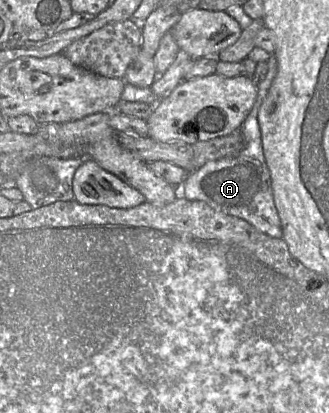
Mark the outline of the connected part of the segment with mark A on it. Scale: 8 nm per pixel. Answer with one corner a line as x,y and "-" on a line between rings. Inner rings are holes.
274,53
270,54
267,64
268,72
258,83
255,103
239,129
245,141
243,150
236,157
206,162
197,170
188,173
182,186
174,187
177,198
203,201
218,212
246,220
266,235
282,238
281,221
273,199
271,177
263,154
258,124
260,106
277,74
277,59

